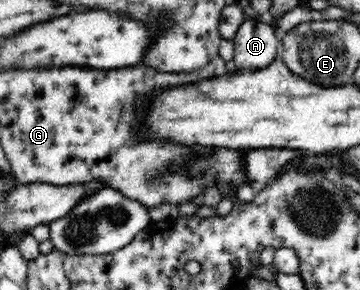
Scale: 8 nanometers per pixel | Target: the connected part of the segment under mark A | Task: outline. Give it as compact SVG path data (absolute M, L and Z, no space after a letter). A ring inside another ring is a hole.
M247 19L232 40L235 45L232 65L241 71L267 68L277 58L279 37L269 24Z

